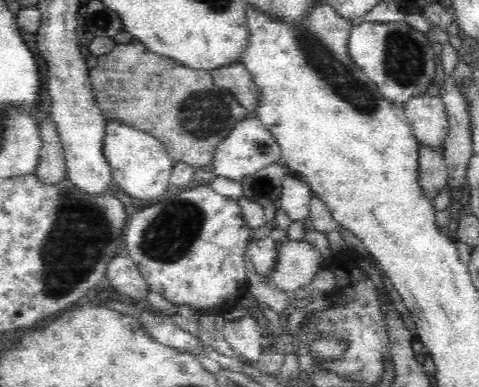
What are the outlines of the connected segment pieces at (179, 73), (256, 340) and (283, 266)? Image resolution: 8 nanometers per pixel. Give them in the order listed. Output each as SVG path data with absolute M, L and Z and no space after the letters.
M136 39L129 44L117 44L110 53L97 59L96 66L89 70L89 78L97 105L106 120L118 121L150 133L163 144L174 162L184 162L197 168L210 165L218 143L238 121L249 115L229 91L214 83L211 72L194 70L164 56L154 55Z
M247 314L226 321L226 325L222 329L222 336L236 354L250 358L252 361L257 361L262 356L260 339L262 329L260 329L256 317Z
M303 238L299 241L286 239L278 249L278 264L272 276L266 276L269 286L286 293L310 284L316 274L326 267L322 251L316 245Z

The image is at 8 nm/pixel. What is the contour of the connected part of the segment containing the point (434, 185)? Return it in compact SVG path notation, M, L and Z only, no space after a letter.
M420 146L419 187L428 200L434 200L447 186L447 168L444 165L443 151L432 151Z

